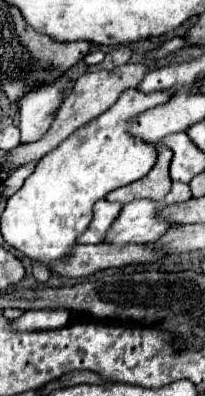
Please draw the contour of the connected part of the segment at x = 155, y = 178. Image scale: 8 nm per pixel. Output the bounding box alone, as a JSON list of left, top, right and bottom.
[107,143,173,205]

